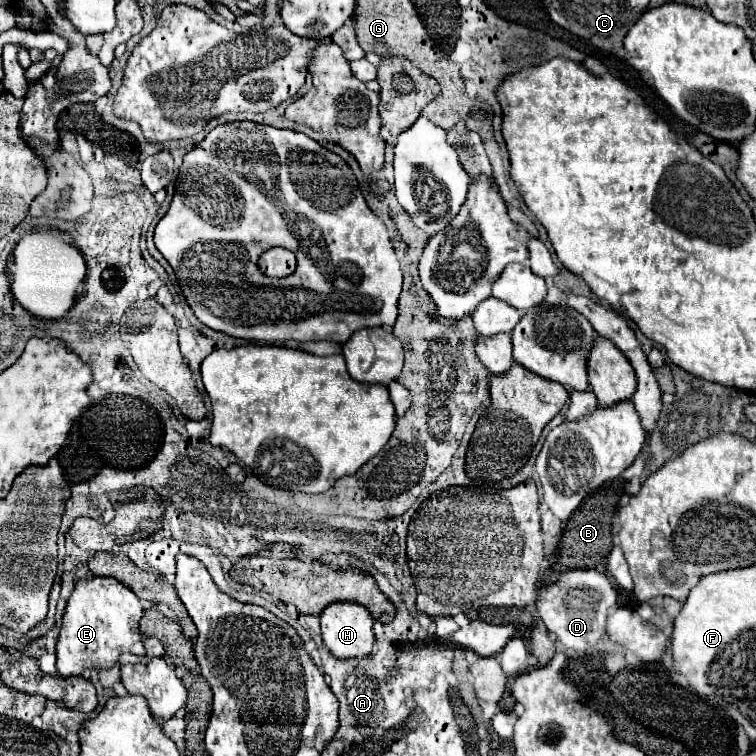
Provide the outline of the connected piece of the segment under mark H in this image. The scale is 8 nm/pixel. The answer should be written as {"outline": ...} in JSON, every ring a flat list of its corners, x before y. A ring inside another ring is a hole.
{"outline":[[334,601,320,613,322,641,338,659,364,657,372,653,372,615,354,601]]}

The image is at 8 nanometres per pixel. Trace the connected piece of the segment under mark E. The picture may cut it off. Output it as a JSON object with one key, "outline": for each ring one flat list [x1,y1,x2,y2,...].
{"outline":[[112,577,80,579,66,603,62,629,56,641,56,669,62,677,80,675,84,669,110,669,122,653,144,655,138,621,144,613,142,601]]}

